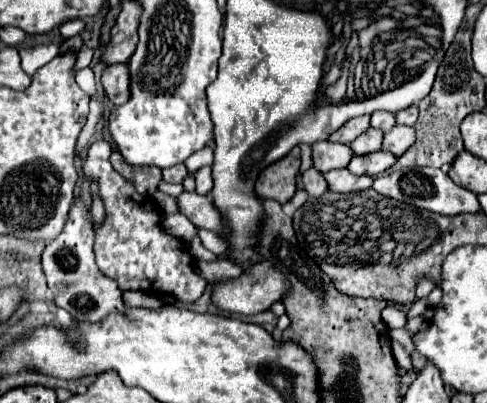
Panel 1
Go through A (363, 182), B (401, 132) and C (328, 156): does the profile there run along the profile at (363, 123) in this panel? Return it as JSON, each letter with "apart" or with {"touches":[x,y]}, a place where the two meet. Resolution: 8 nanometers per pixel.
{"A":"apart","B":"apart","C":{"touches":[338,142]}}

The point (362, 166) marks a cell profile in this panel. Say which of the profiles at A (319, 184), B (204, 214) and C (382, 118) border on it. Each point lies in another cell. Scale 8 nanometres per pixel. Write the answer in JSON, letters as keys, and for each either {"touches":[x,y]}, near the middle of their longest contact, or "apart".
{"A":"apart","B":"apart","C":"apart"}

